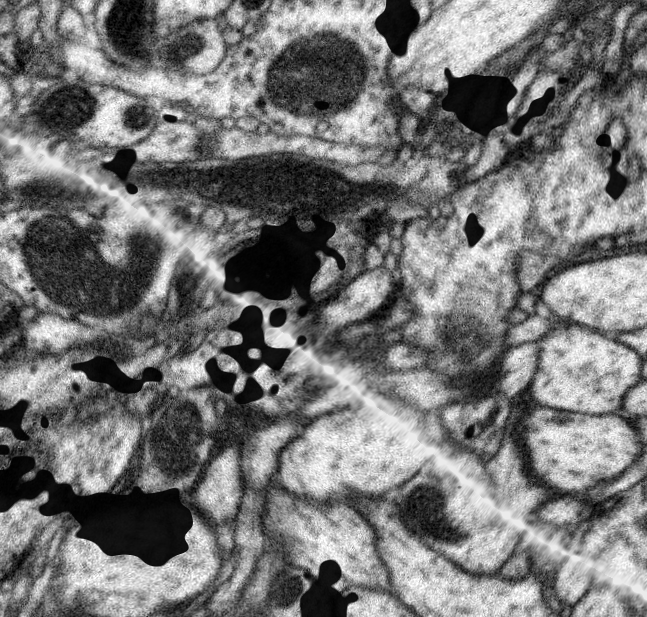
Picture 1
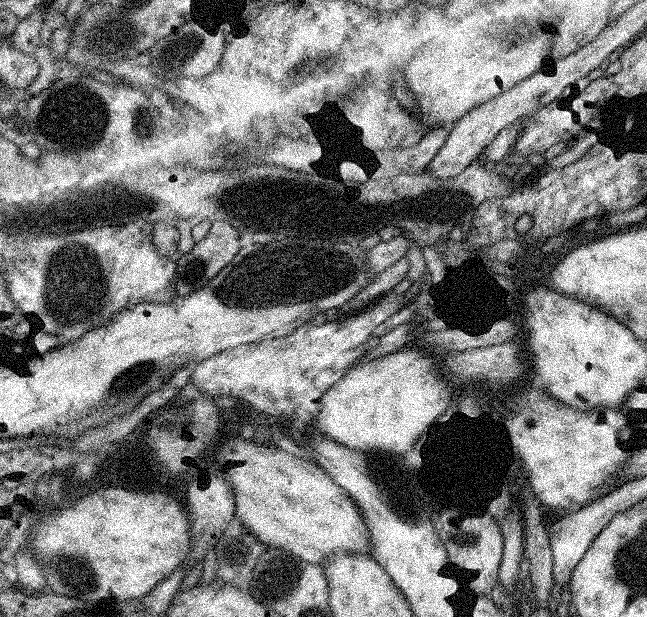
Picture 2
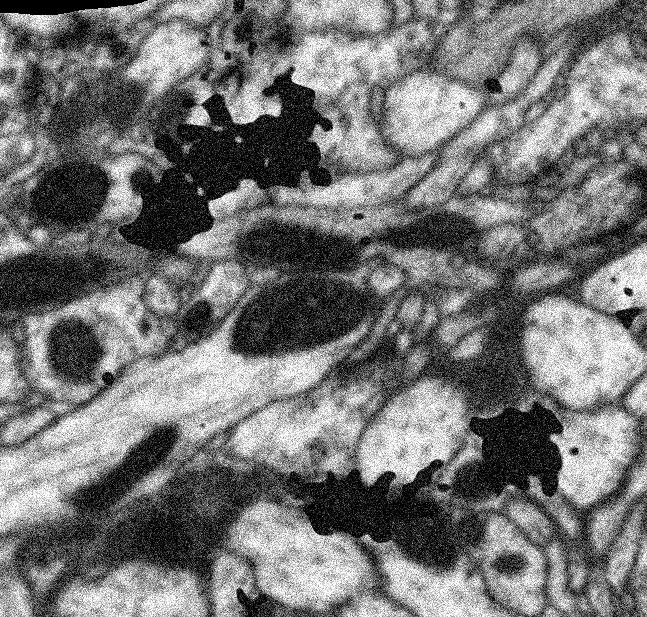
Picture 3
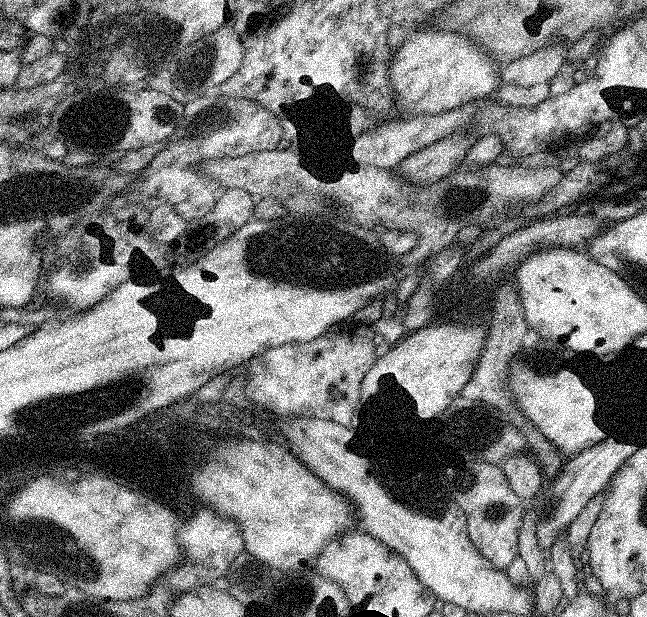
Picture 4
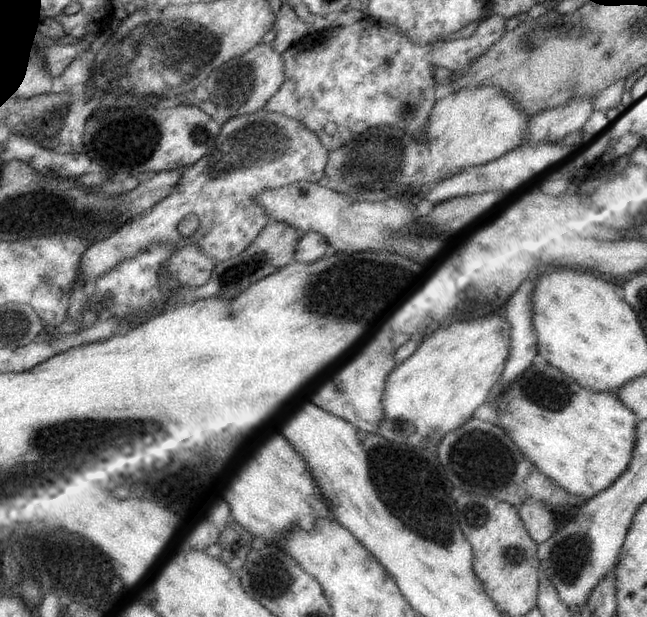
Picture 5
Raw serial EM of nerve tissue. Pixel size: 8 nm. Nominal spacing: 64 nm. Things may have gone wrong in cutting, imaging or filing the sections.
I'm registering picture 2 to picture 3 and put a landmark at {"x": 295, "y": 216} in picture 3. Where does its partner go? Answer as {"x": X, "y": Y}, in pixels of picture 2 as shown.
{"x": 304, "y": 183}

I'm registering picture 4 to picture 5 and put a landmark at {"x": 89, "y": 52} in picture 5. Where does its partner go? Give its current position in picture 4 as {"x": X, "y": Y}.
{"x": 54, "y": 47}

